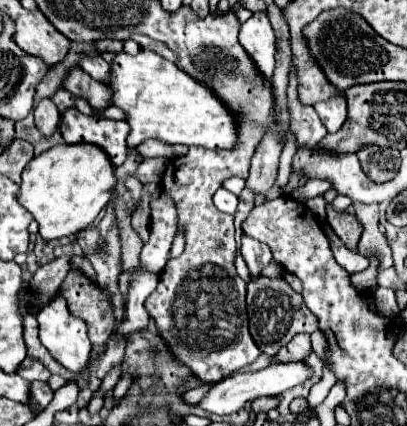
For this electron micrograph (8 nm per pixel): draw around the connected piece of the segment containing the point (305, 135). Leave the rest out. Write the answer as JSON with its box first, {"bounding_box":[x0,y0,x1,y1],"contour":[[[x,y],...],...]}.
{"bounding_box":[289,70,327,148],"contour":[[[291,70],[289,74],[289,114],[291,114],[291,130],[297,134],[297,144],[305,148],[313,148],[319,144],[327,130],[321,124],[313,106],[303,106],[297,98],[297,74]]]}

